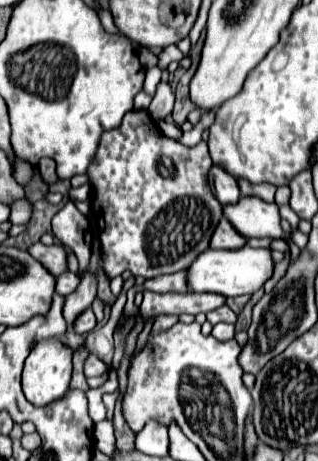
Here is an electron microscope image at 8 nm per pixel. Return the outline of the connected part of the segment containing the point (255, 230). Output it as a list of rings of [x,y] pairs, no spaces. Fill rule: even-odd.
[[[241,197],[239,203],[223,207],[223,215],[245,237],[283,239],[290,248],[290,263],[298,258],[300,249],[291,241],[292,233],[286,233],[281,229],[281,215],[275,203],[263,203],[261,199]]]

